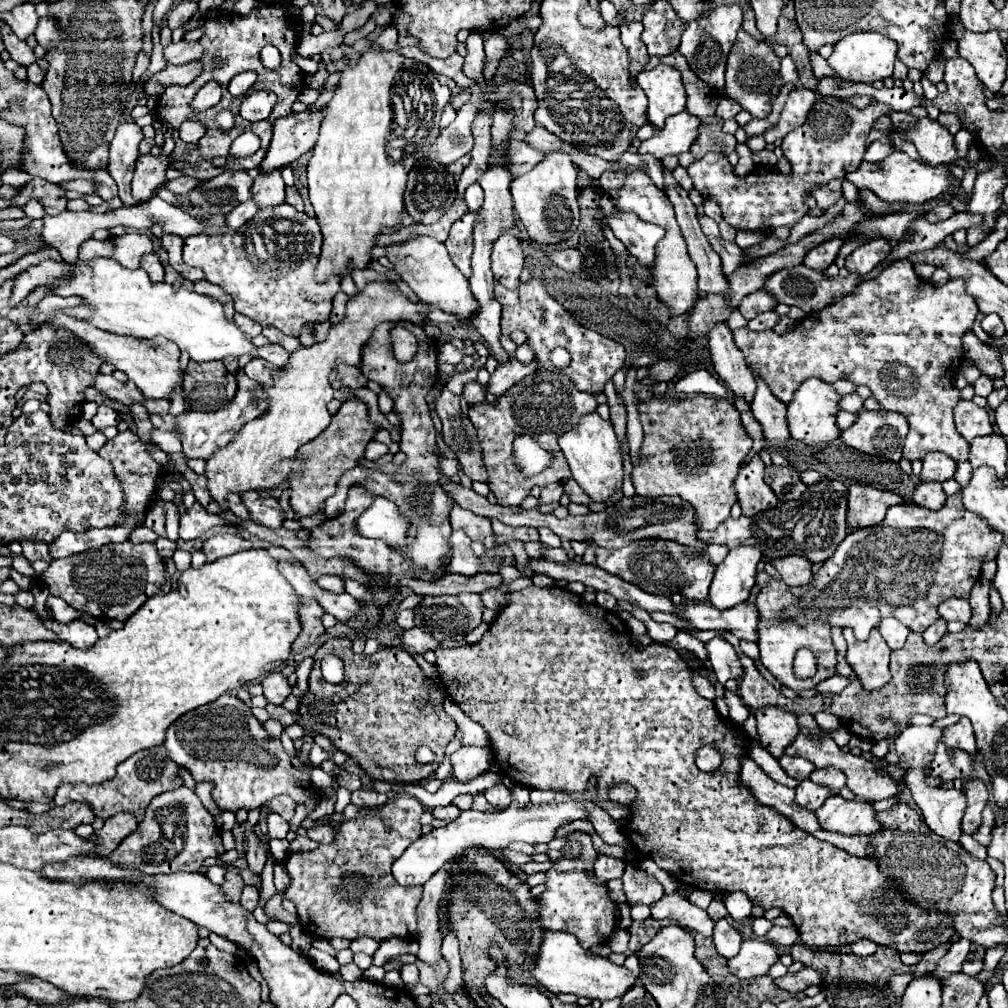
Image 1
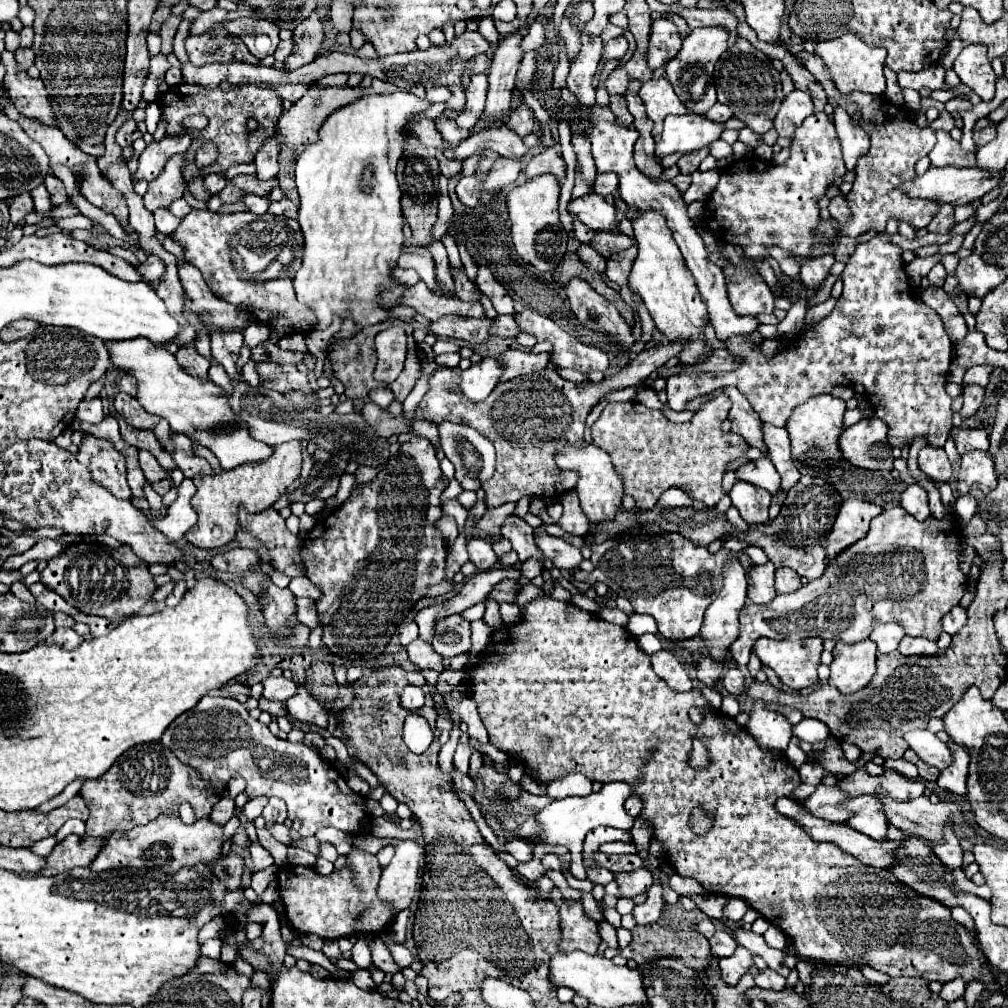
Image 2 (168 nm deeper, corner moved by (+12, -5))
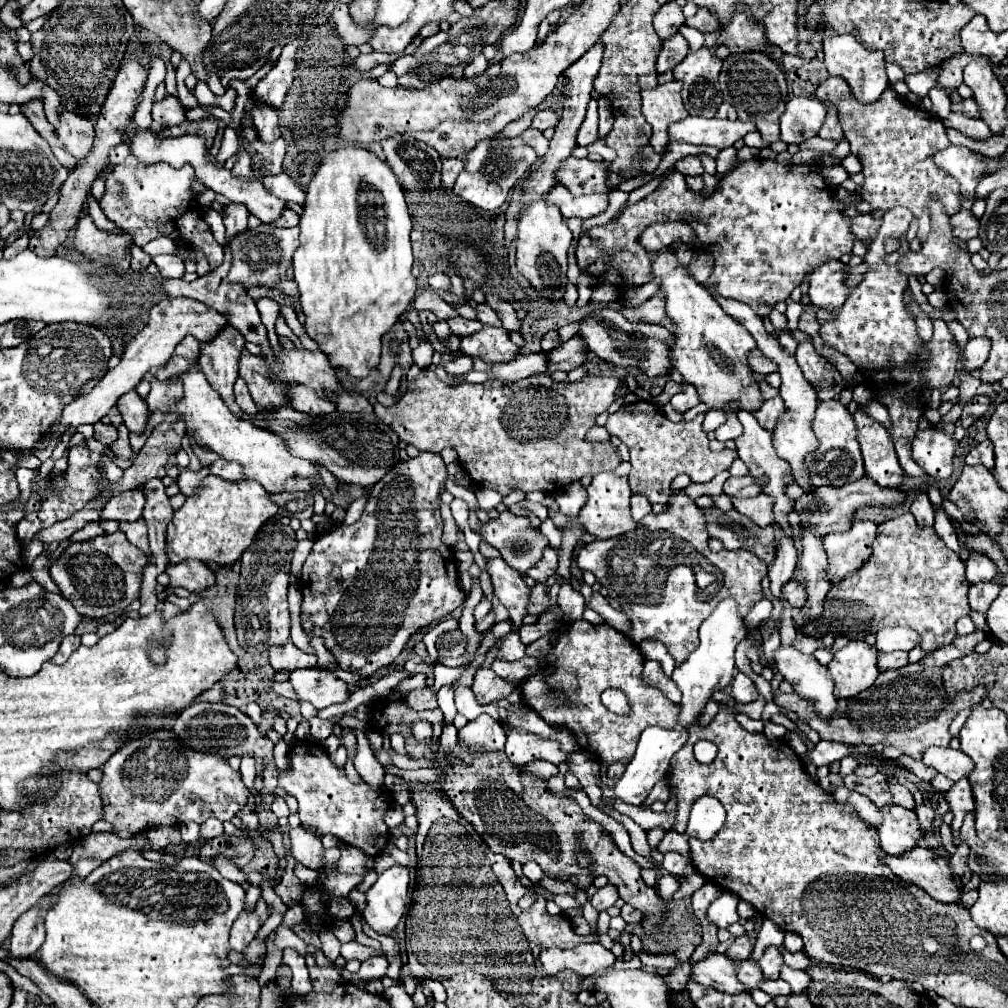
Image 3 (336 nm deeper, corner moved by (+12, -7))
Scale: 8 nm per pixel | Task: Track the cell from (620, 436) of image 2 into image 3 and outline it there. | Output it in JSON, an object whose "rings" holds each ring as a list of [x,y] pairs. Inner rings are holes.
{"rings":[[[651,401],[627,403],[619,411],[611,413],[605,429],[629,447],[633,469],[627,479],[631,491],[645,495],[649,503],[665,503],[669,499],[669,485],[677,475],[685,473],[691,477],[693,483],[707,483],[717,473],[729,469],[733,459],[737,459],[737,453],[731,449],[723,449],[719,453],[711,451],[707,433],[701,429],[701,423],[701,415],[697,415],[693,421],[673,423]]]}

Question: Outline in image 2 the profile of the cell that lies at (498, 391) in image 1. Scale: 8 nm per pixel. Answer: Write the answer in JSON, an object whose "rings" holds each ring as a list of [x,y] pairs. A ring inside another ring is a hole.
{"rings":[[[509,349],[503,355],[503,381],[519,375],[529,375],[545,369],[551,363],[549,353],[529,353],[521,349]]]}

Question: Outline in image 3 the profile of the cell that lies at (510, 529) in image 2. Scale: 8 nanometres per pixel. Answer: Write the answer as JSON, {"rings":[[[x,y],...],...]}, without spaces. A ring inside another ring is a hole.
{"rings":[[[545,547],[545,549],[543,549],[543,559],[539,559],[537,567],[529,569],[527,575],[533,577],[535,581],[543,583],[547,577],[551,577],[551,575],[555,573],[555,569],[557,569],[557,553],[555,553],[555,549]]]}

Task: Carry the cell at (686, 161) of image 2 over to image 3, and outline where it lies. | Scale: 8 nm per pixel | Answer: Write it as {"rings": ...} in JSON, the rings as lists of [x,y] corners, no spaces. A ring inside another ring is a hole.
{"rings":[[[683,157],[675,163],[675,169],[683,175],[703,175],[703,165],[697,157]]]}

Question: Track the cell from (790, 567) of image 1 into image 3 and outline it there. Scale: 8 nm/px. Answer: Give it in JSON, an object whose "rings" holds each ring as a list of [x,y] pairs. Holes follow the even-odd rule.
{"rings":[[[795,579],[787,581],[783,587],[781,587],[781,593],[783,597],[791,603],[791,607],[803,607],[805,601],[807,601],[807,591],[801,583],[797,583]]]}

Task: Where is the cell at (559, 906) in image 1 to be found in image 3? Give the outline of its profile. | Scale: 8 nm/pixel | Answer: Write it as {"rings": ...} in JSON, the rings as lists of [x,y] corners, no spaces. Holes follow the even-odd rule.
{"rings":[[[599,941],[581,943],[573,949],[550,947],[543,949],[539,955],[543,963],[543,973],[559,973],[563,969],[571,969],[577,975],[591,975],[601,967],[611,967],[615,963],[615,955],[607,951]]]}

